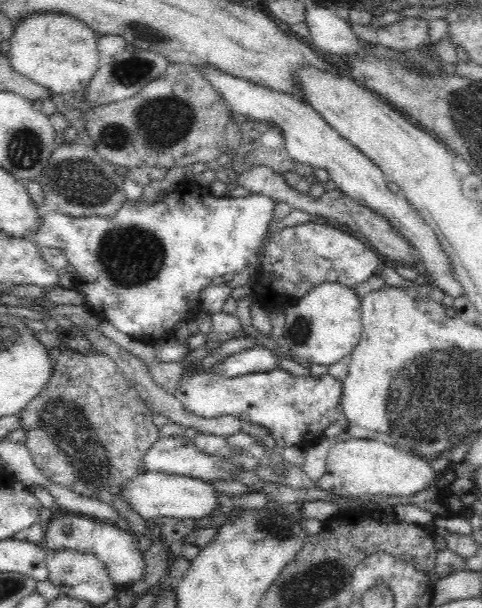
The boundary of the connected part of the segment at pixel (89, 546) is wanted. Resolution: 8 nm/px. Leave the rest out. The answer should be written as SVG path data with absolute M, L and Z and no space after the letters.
M54 506L52 519L43 531L44 538L40 544L50 555L52 553L66 553L70 550L93 554L103 562L111 583L118 589L131 588L132 584L135 584L143 576L146 562L144 552L139 549L139 536L131 533L126 527L115 526L88 515L67 512L63 514L59 507Z

